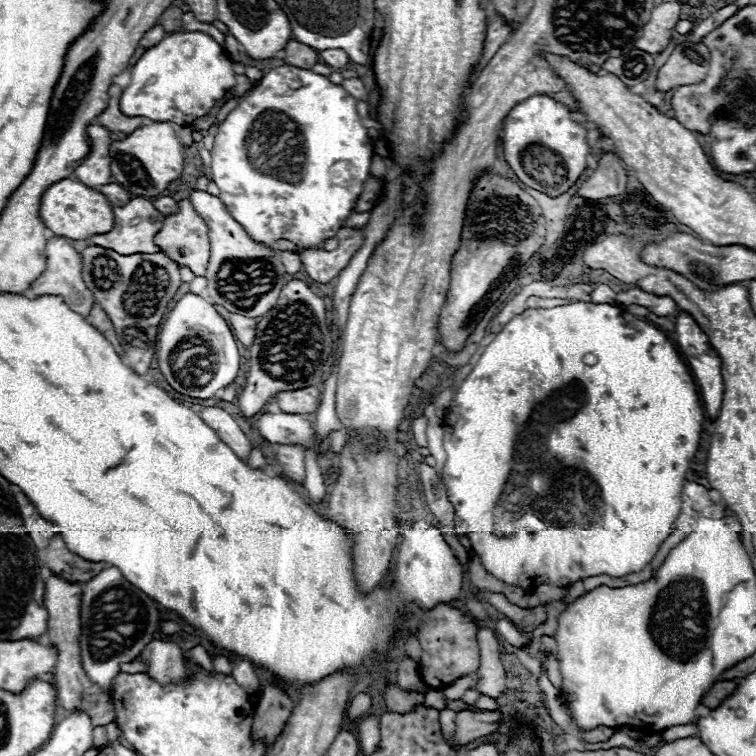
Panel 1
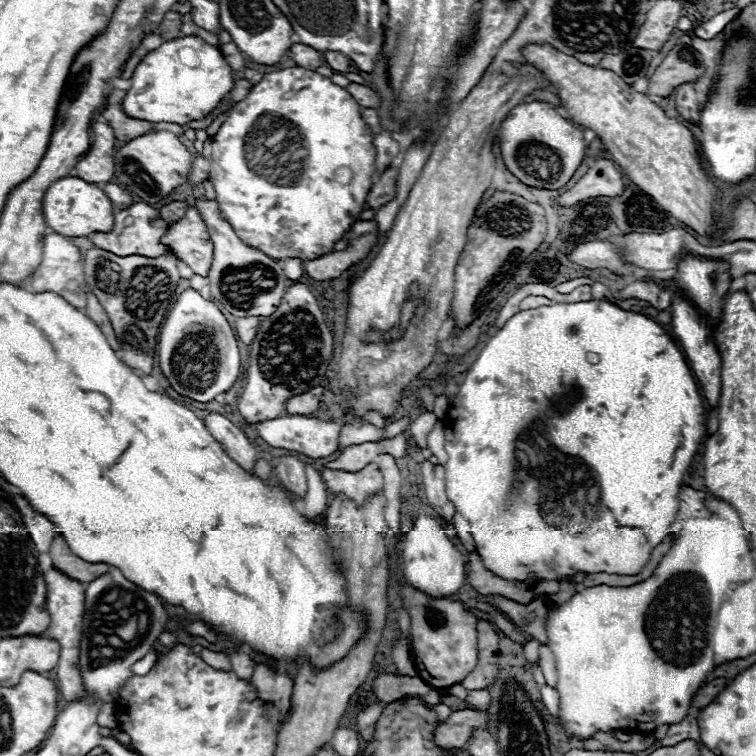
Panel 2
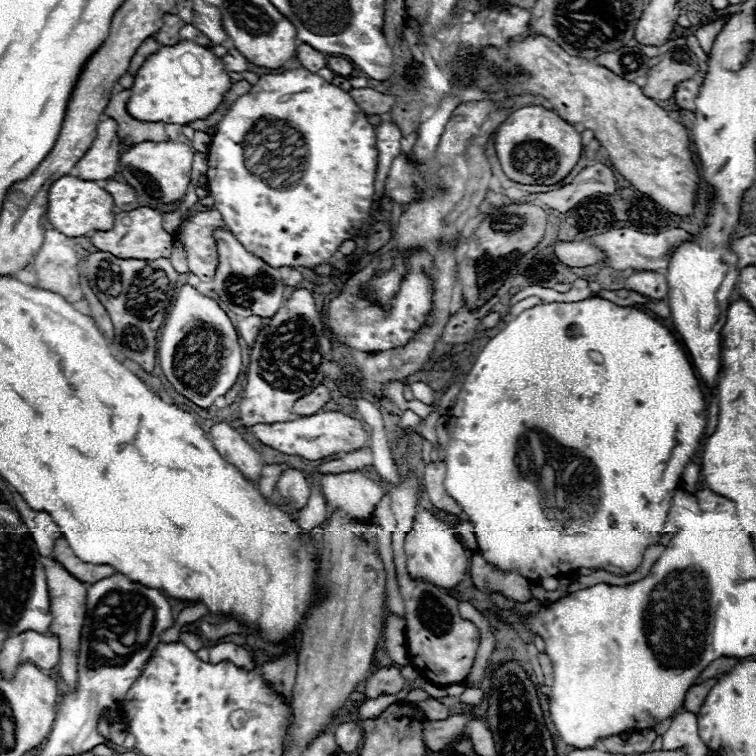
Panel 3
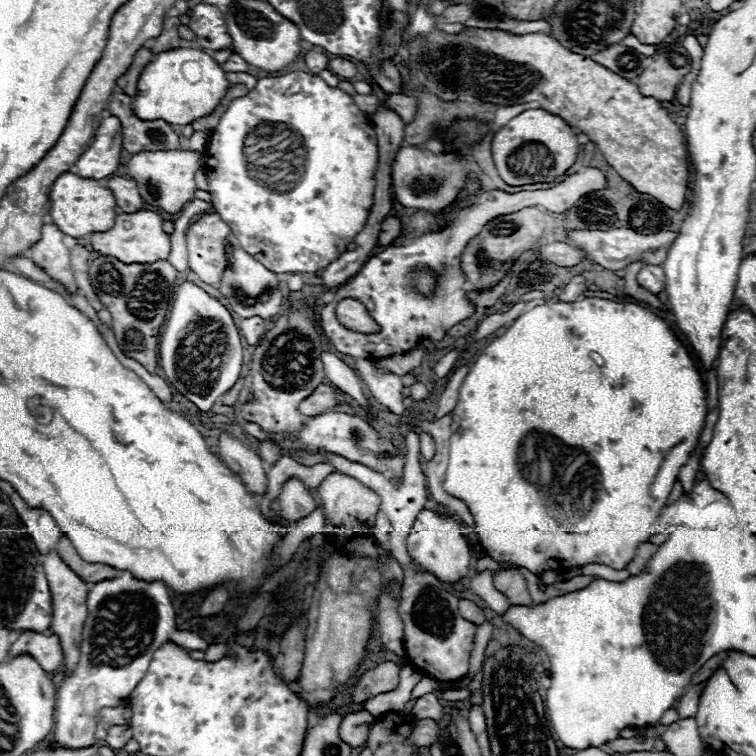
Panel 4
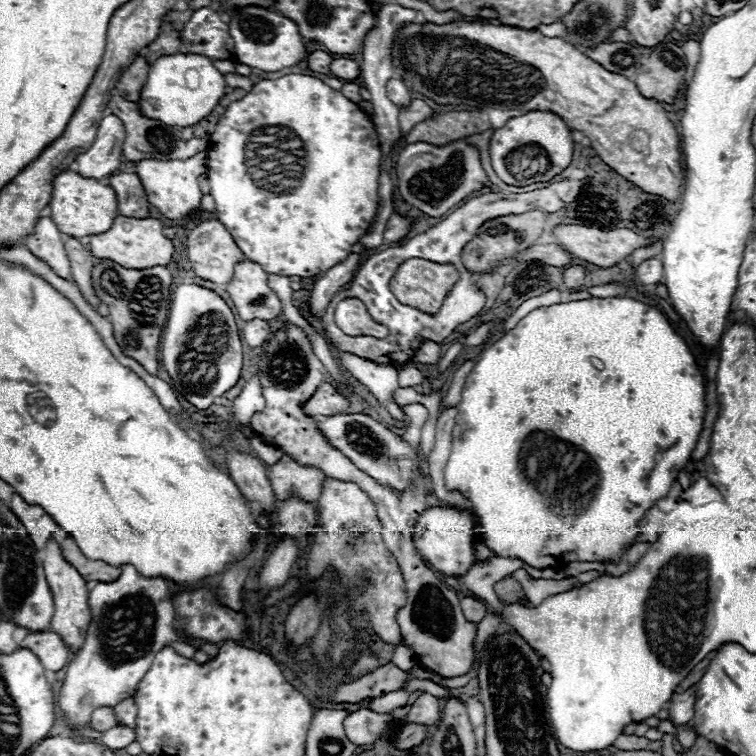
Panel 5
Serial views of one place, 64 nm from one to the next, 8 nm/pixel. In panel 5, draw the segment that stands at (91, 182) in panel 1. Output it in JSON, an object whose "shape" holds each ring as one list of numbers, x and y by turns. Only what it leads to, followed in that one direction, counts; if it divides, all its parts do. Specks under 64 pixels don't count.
{"shape":[[106,116,100,120,98,124,98,130,96,130,96,140,92,142,92,146,84,152,84,154,78,154,76,159,69,166,69,170,80,172,82,176,88,176,88,178,104,178,108,174,112,174,114,170,118,170,120,162,122,162,122,142,126,138,126,132,124,132,124,126,122,122,116,118,116,116]]}

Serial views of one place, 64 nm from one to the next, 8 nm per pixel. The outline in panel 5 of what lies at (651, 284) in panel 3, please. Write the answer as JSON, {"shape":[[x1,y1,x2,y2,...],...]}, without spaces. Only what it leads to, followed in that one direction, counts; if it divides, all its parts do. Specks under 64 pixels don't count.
{"shape":[[650,258,650,260,644,260,638,268,636,268,636,274,640,278,642,284,658,284,662,282,662,260,660,258]]}

